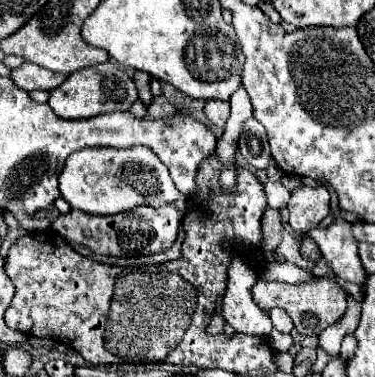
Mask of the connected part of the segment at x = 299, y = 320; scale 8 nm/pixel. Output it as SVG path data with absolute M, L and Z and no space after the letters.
M315 278L313 282L303 282L303 284L283 284L283 282L257 280L255 286L253 286L253 300L263 310L271 310L275 306L283 308L291 316L291 320L295 324L295 330L301 336L321 334L327 326L335 324L347 310L345 290L339 288L337 282L331 280L331 278Z

